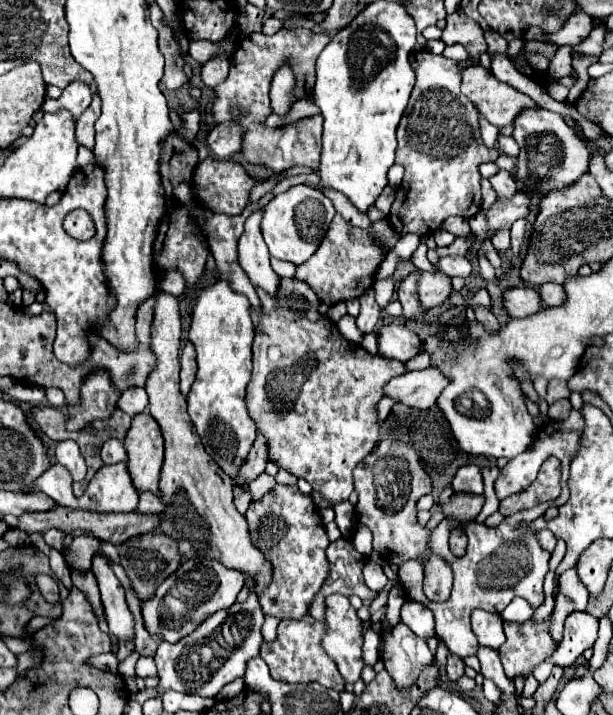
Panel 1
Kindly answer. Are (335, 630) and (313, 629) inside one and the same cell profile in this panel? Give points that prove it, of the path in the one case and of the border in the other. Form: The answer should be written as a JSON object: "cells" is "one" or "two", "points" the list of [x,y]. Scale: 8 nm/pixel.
{"cells":"two","points":[[324,621],[326,632],[324,632],[321,639],[321,645],[324,647],[326,654],[334,660],[342,678],[347,683]]}

